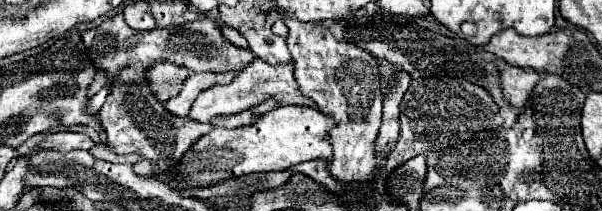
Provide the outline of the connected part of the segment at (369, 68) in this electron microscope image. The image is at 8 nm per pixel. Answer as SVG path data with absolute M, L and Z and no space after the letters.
M284 17L284 25L290 29L286 43L296 65L294 73L302 93L314 99L322 113L336 119L336 127L330 133L334 145L332 177L356 185L370 183L376 169L374 139L382 123L382 91L376 59L362 47L338 43L330 29L320 23L300 23L298 19Z

